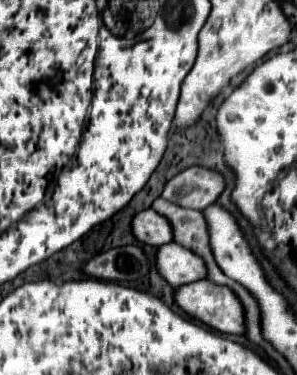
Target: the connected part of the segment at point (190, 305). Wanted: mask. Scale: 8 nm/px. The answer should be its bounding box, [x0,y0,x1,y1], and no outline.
[174,280,244,332]

